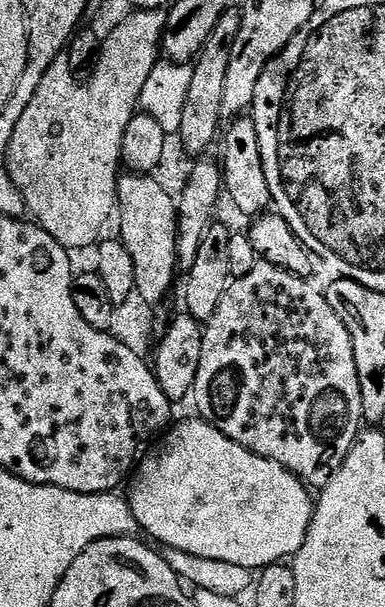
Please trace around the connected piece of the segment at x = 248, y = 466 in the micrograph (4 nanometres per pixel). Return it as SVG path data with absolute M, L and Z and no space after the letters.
M195 419L176 425L141 458L133 474L134 486L128 492L128 500L137 528L143 529L147 538L155 537L150 539L166 549L200 555L200 559L236 563L236 567L251 571L261 571L293 558L304 543L316 506L304 482L280 463L240 447L240 443L228 439L228 435L207 421Z

